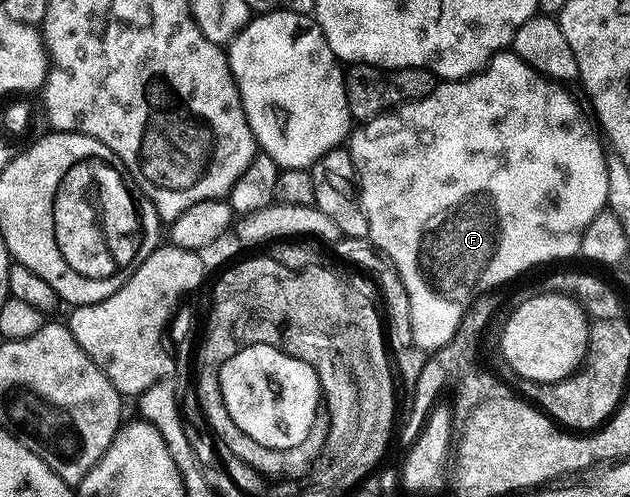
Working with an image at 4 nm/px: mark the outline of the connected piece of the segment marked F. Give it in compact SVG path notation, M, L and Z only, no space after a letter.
M502 51L496 53L489 64L481 70L480 73L473 74L472 77L464 77L461 81L446 81L442 80L431 91L431 95L427 95L418 101L411 101L408 105L400 106L390 112L382 113L379 117L373 117L367 122L358 124L356 128L350 132L347 138L347 148L353 166L357 168L357 187L361 199L361 209L367 215L367 223L369 224L368 238L391 259L391 263L399 271L399 275L403 279L403 287L407 287L407 299L411 299L411 331L415 335L415 343L419 348L426 351L434 351L444 344L447 344L450 339L455 335L455 331L460 326L463 315L467 311L470 301L478 297L480 293L487 293L496 290L497 285L501 285L504 281L509 281L512 277L517 277L520 273L525 273L528 269L533 269L536 265L545 265L548 261L561 261L564 257L577 257L581 251L581 237L585 233L585 229L591 223L591 219L595 219L595 215L599 215L608 206L609 200L607 199L607 163L605 162L607 151L601 147L600 141L597 139L596 132L589 133L589 123L581 114L581 109L577 106L577 101L568 93L568 88L565 88L558 82L549 80L548 77L541 76L536 73L533 68L527 63L523 63L518 59L517 54L512 51Z

